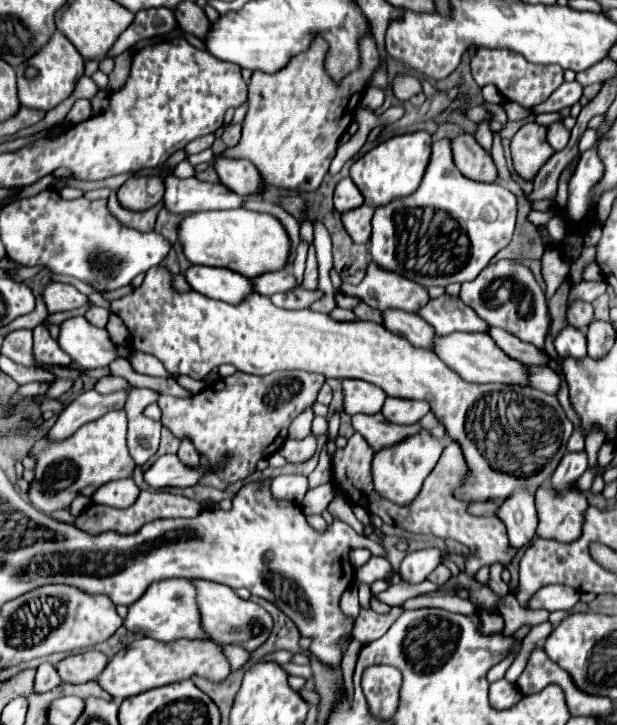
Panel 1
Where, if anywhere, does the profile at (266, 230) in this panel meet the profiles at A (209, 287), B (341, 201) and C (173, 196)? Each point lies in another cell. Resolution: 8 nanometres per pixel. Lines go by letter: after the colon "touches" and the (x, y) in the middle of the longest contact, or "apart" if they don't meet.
A: touches (225, 267)
B: apart
C: touches (212, 210)

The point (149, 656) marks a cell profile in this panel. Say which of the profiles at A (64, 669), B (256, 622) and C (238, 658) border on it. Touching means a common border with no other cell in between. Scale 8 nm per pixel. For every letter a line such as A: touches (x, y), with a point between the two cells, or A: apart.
A: touches (103, 668)
B: touches (214, 641)
C: touches (226, 656)

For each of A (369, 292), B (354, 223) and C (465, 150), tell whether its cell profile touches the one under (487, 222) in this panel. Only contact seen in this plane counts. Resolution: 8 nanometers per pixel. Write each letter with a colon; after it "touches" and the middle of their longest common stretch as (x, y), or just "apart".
A: touches (398, 274)
B: touches (370, 225)
C: touches (463, 173)

